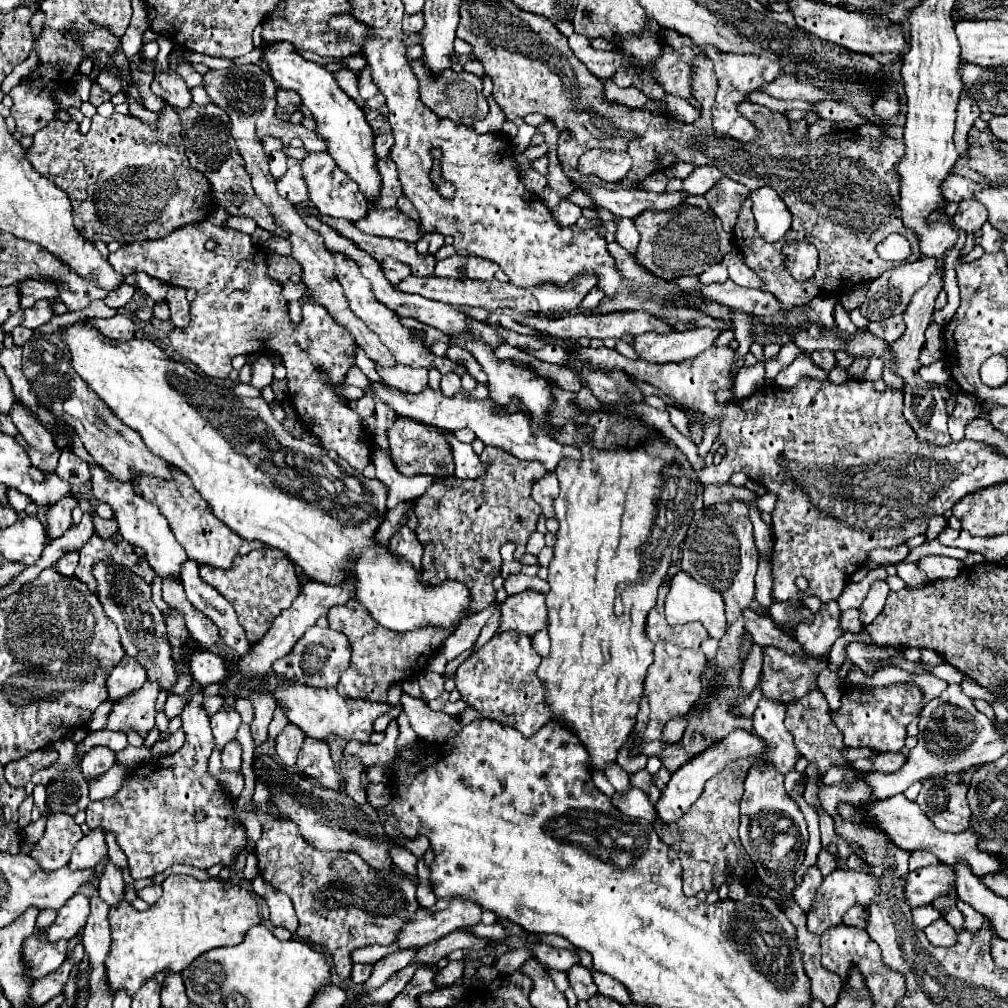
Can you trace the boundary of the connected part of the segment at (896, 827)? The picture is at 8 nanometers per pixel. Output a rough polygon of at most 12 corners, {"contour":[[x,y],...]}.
{"contour":[[904,794],[868,806],[902,850],[966,862],[984,878],[1004,870],[976,830],[942,832]]}

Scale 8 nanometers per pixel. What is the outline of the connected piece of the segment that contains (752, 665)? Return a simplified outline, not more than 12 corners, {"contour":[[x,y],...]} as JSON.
{"contour":[[754,644],[742,670],[742,700],[748,698],[762,670],[764,648]]}

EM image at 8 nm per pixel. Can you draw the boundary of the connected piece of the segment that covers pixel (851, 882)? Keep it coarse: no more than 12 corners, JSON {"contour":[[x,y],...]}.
{"contour":[[858,870],[824,878],[808,930],[820,936],[876,896],[880,880]]}

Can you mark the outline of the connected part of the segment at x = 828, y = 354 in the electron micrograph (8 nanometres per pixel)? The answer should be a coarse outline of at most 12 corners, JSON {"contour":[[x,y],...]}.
{"contour":[[816,350],[814,364],[830,372],[836,364],[832,350]]}

